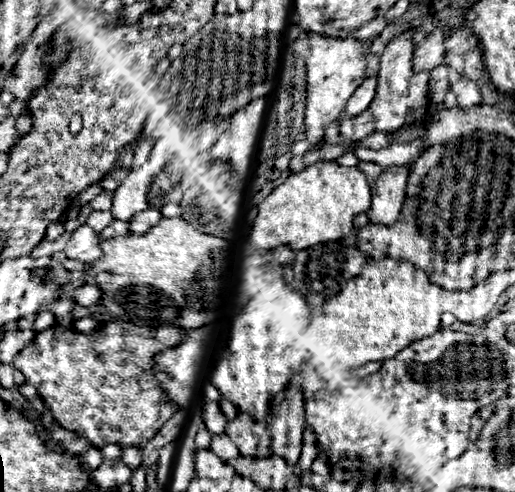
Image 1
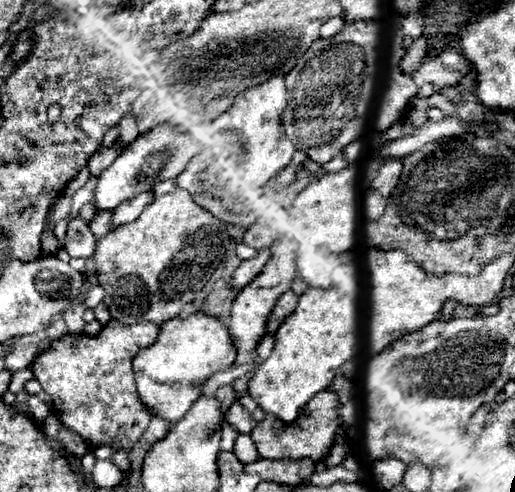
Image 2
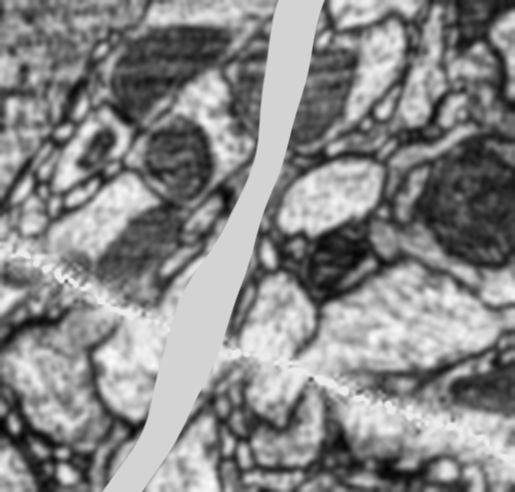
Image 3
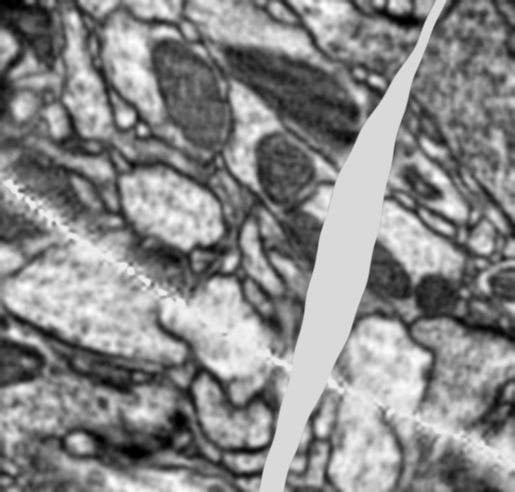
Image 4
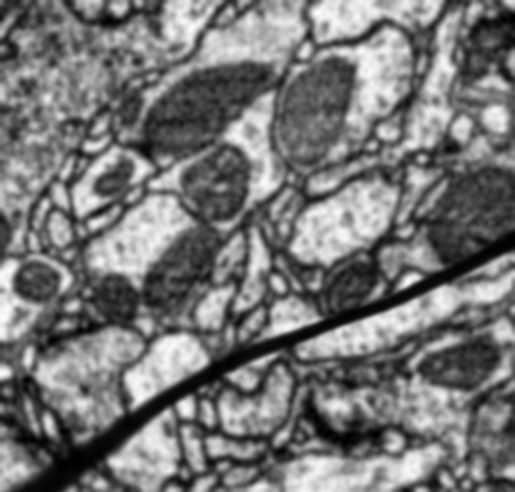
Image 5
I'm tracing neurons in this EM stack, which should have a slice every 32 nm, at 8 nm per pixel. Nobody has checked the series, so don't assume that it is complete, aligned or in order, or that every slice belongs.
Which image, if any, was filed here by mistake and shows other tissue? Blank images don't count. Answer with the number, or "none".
none

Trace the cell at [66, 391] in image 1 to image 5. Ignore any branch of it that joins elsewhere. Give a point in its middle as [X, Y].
[82, 385]

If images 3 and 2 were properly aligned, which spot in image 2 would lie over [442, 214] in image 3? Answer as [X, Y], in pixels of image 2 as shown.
[409, 198]

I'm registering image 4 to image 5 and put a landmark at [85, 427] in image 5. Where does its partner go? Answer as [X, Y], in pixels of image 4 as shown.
[471, 395]

